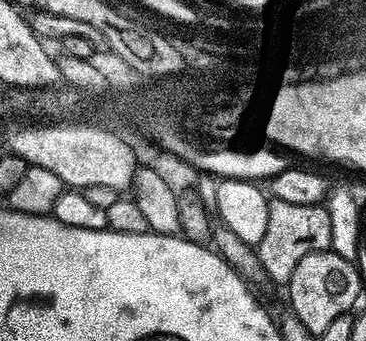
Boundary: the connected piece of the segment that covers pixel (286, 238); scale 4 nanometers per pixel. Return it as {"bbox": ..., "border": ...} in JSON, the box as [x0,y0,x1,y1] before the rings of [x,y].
{"bbox":[255,199,331,287],"border":[[[273,199],[269,202],[267,235],[255,248],[270,282],[278,281],[281,287],[285,287],[288,286],[291,275],[295,275],[295,267],[299,267],[307,255],[324,253],[331,243],[331,215],[324,204],[299,207],[299,203],[283,203]]]}

